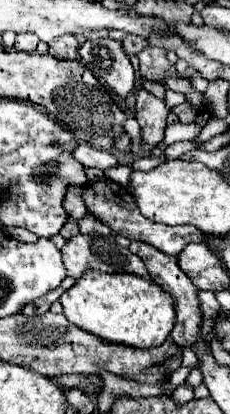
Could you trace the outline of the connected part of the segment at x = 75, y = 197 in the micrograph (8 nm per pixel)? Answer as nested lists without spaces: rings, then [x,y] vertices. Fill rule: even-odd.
[[[83,186],[69,188],[69,192],[67,192],[67,196],[65,196],[65,204],[63,204],[65,210],[69,212],[69,216],[75,218],[75,220],[81,220],[81,218],[89,216],[89,212],[87,212],[83,200],[81,200],[81,192],[83,192]]]

